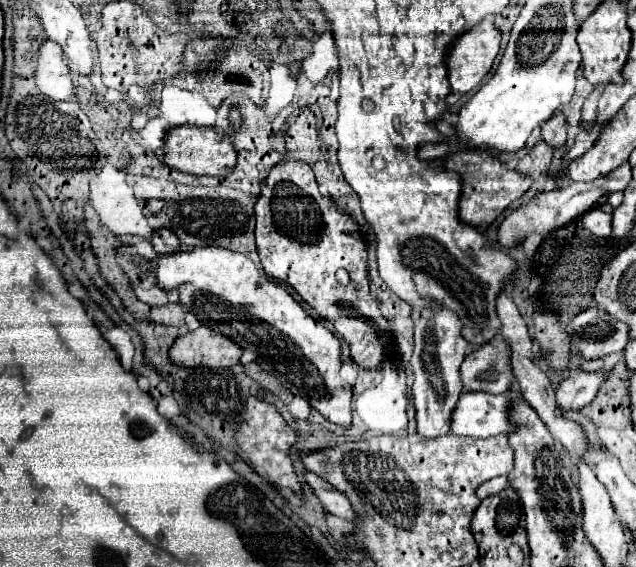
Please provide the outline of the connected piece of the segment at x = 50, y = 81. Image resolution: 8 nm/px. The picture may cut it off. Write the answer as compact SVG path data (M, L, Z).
M41 42L39 60L35 68L35 84L37 88L53 98L53 100L73 100L73 76L61 58L61 48L55 42Z

